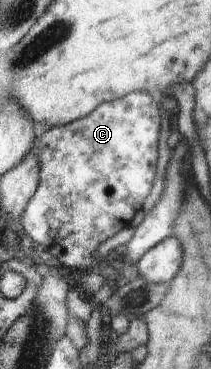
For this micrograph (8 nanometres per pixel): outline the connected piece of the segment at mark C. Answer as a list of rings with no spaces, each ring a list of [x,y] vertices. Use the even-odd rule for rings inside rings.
[[[134,91],[123,97],[114,99],[110,102],[99,104],[89,115],[66,123],[65,125],[52,126],[47,130],[41,130],[37,134],[33,150],[38,153],[38,164],[40,165],[39,187],[28,200],[25,211],[21,217],[21,227],[25,229],[27,235],[31,237],[34,243],[40,245],[40,248],[48,249],[53,263],[60,263],[67,267],[75,267],[82,273],[85,271],[97,271],[99,260],[96,259],[97,247],[111,239],[113,235],[119,233],[121,229],[130,225],[135,213],[143,207],[143,201],[153,187],[157,165],[157,141],[159,141],[159,131],[161,131],[161,116],[159,116],[160,104],[158,99],[151,97],[147,92]]]

